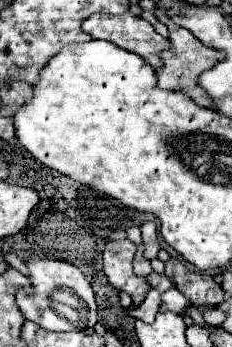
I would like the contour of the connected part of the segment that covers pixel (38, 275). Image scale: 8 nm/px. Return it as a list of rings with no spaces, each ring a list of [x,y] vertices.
[[[28,259],[26,265],[30,269],[34,295],[24,295],[20,291],[16,301],[28,321],[34,321],[48,331],[86,331],[96,325],[98,305],[94,291],[78,267],[54,259]]]

